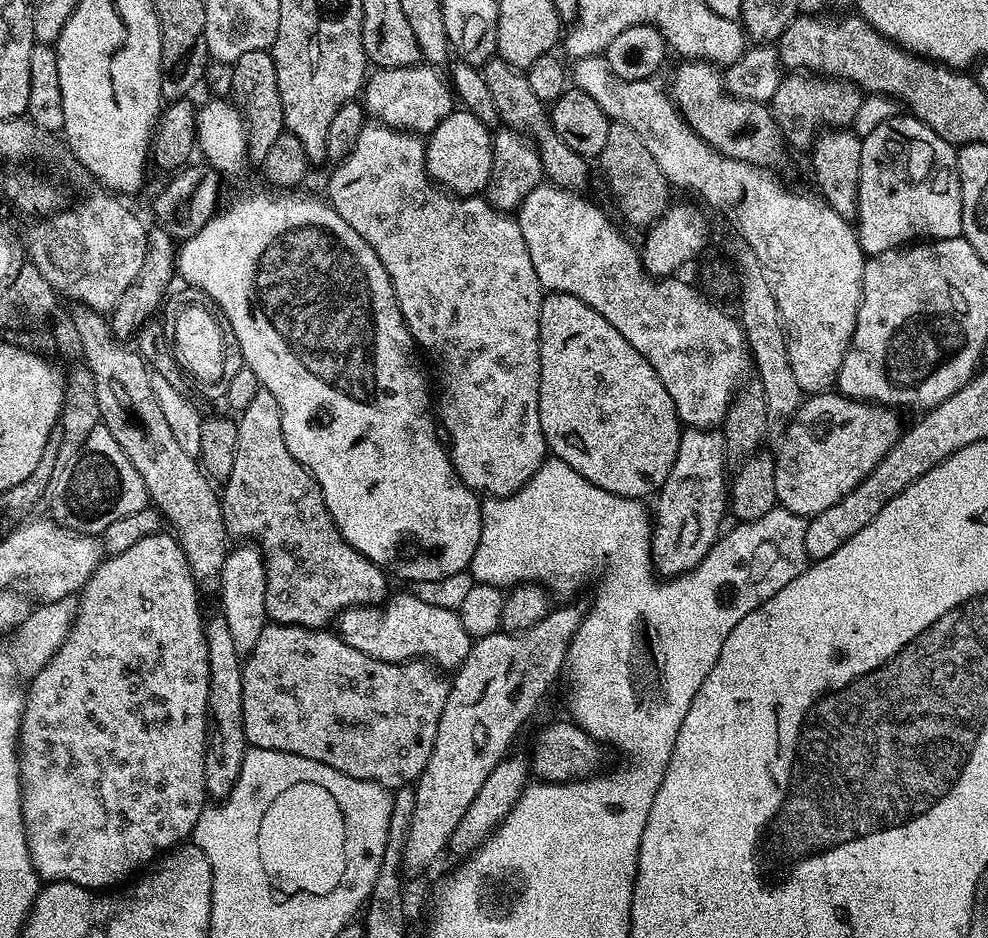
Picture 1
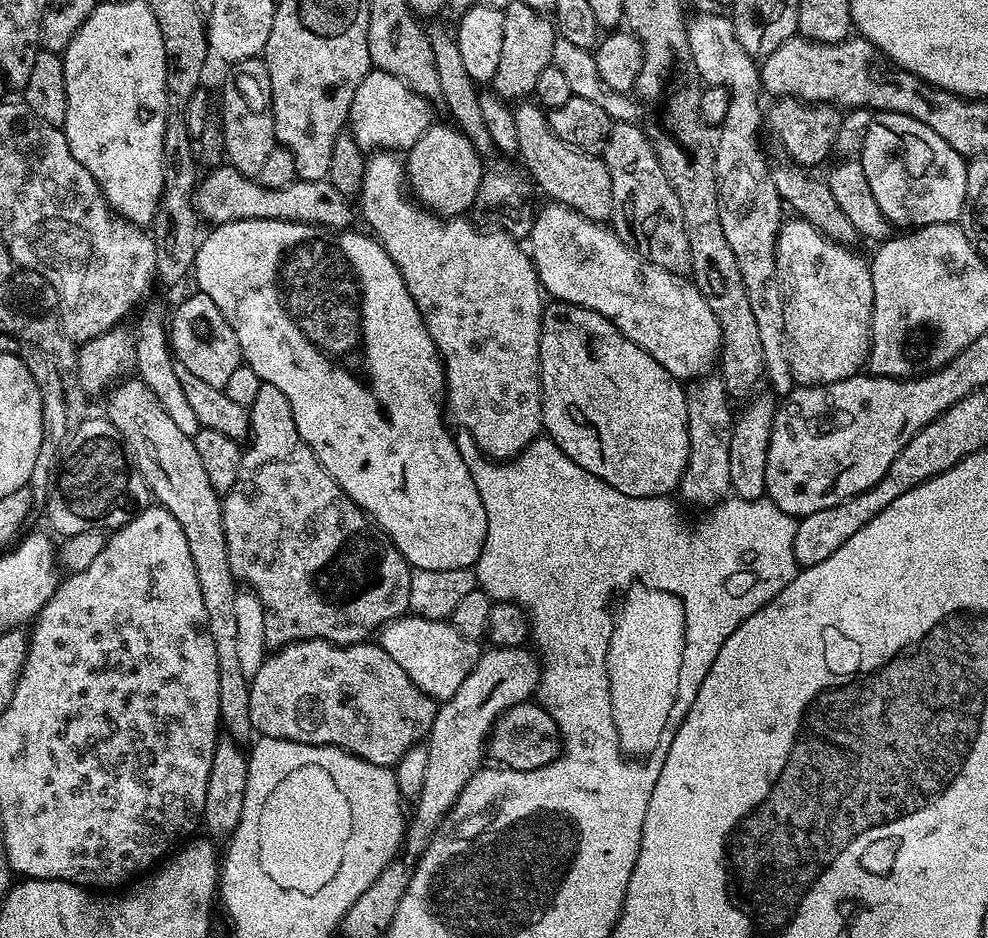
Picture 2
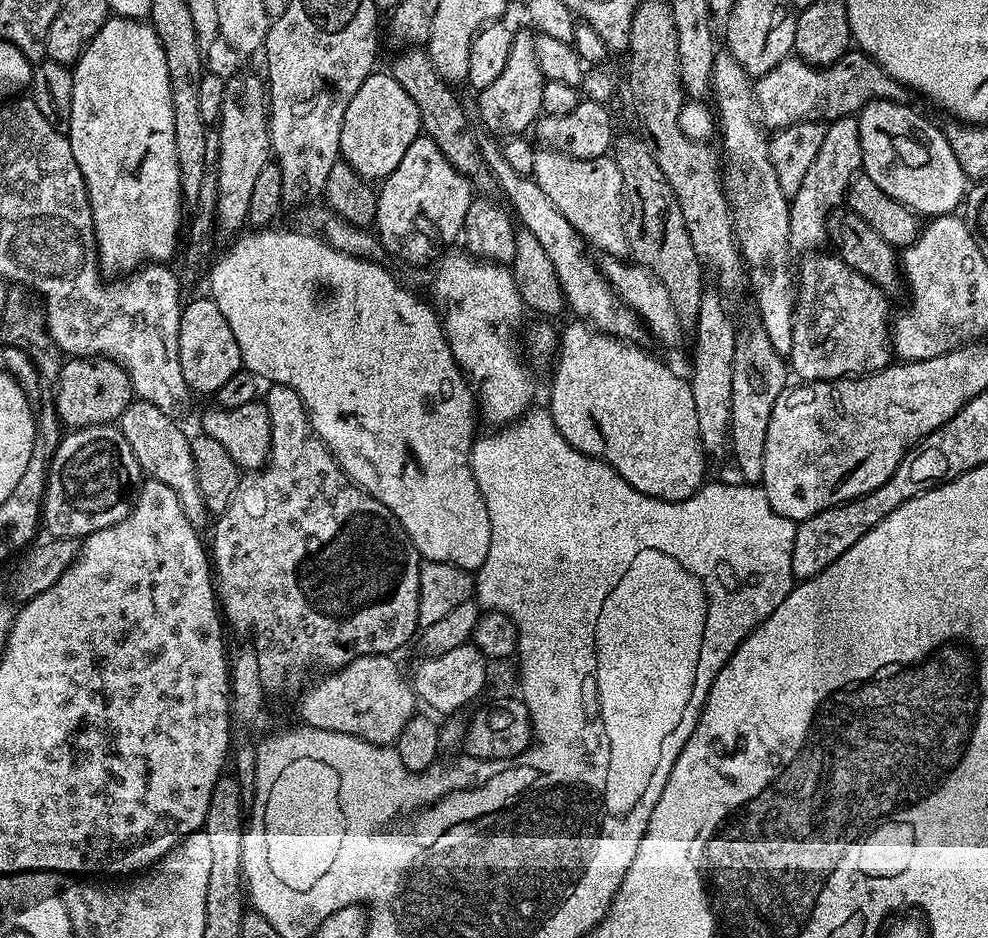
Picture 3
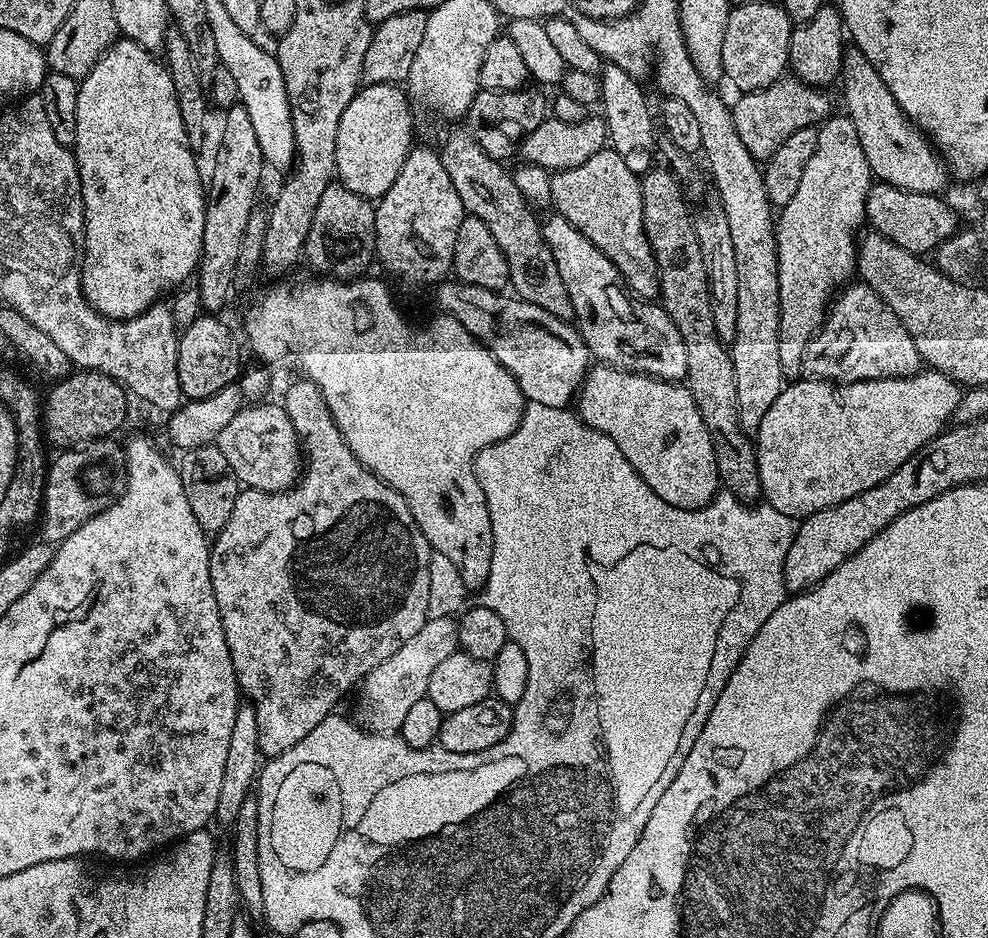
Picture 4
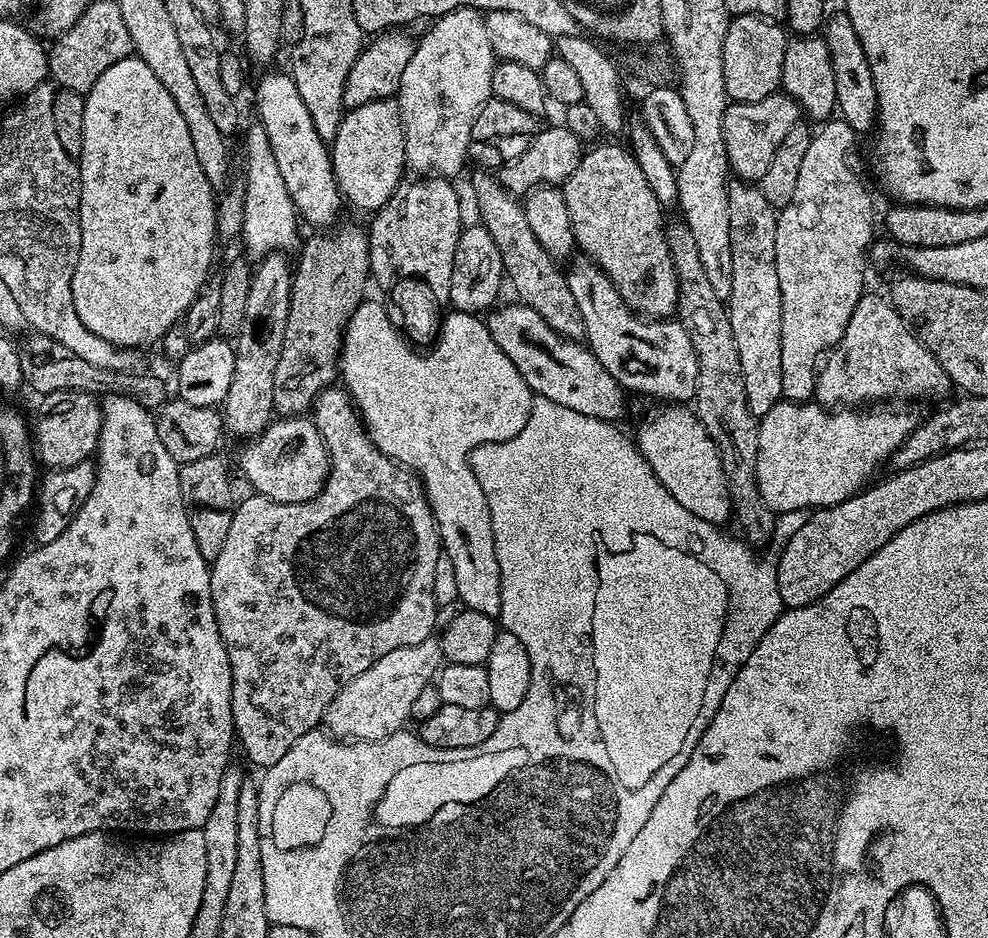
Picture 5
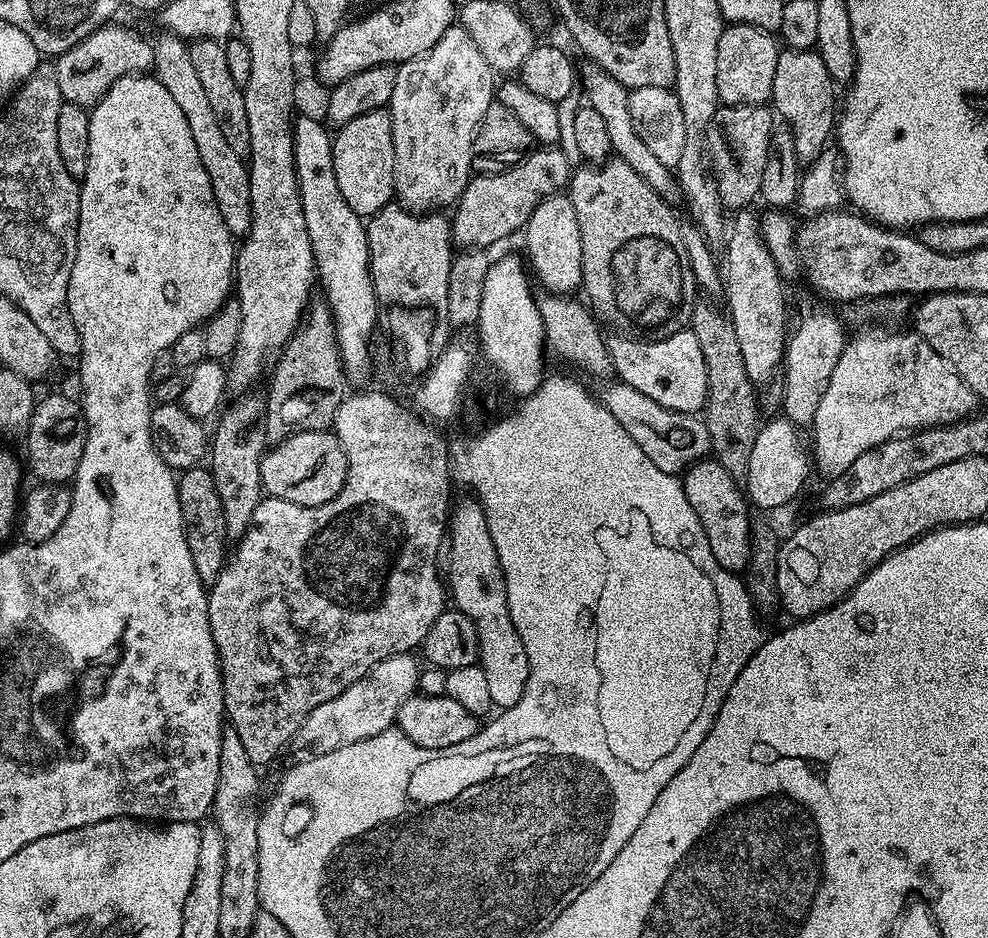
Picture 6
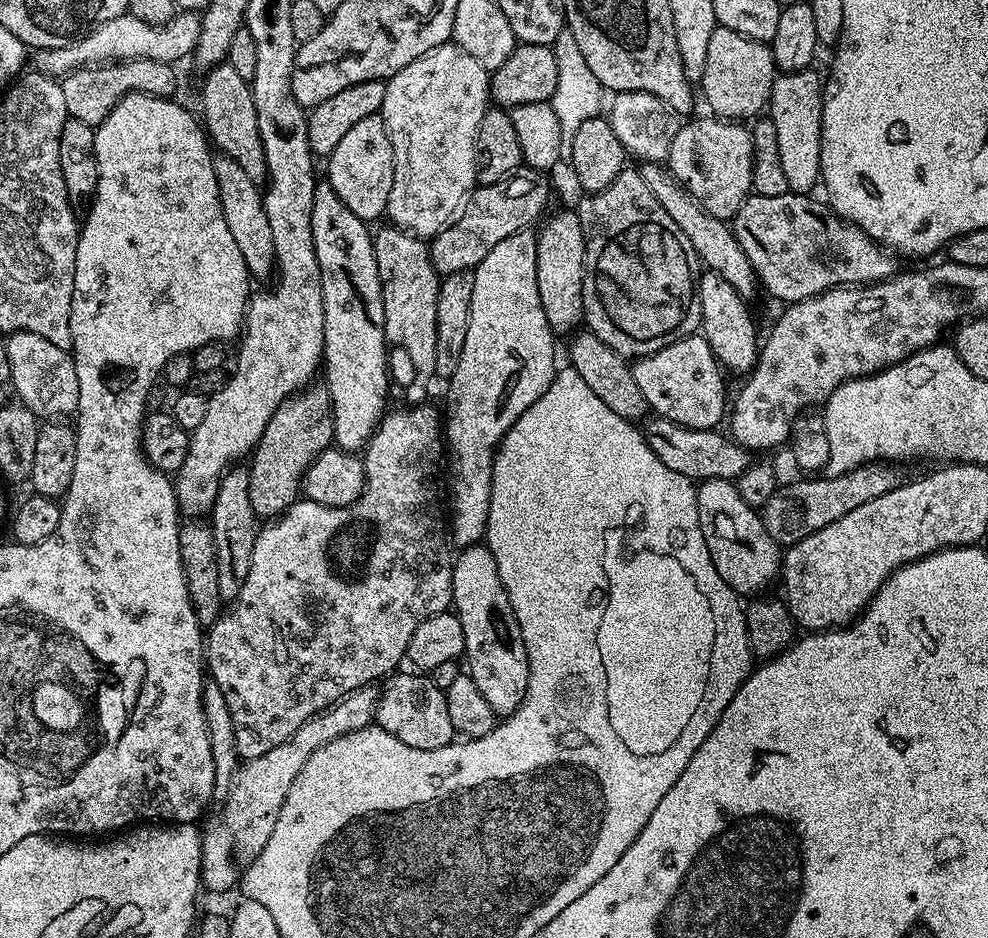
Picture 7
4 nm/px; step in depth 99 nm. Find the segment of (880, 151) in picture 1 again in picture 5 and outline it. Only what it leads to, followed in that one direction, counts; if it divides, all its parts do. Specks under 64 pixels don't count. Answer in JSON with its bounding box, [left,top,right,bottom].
[822,10,876,134]

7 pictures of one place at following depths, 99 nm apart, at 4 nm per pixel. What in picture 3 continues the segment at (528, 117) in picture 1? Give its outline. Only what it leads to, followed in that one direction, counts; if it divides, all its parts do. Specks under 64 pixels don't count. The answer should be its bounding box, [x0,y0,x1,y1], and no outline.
[532,147,629,258]

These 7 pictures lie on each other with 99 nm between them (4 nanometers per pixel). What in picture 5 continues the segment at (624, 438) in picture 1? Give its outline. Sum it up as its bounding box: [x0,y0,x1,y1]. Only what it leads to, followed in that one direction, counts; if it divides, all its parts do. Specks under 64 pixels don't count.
[634,406,732,526]

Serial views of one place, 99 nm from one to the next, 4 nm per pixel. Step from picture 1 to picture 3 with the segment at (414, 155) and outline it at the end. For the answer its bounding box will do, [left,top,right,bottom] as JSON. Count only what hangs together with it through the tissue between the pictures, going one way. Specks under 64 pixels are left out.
[432,251,534,426]

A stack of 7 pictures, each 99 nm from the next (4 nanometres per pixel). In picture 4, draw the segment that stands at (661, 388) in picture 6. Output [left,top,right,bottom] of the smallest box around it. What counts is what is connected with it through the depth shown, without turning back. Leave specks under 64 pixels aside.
[542,214,688,381]

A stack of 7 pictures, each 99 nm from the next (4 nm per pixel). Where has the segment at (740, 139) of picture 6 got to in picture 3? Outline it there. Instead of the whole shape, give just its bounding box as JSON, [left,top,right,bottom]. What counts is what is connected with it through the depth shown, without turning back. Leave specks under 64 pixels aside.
[754,50,910,130]

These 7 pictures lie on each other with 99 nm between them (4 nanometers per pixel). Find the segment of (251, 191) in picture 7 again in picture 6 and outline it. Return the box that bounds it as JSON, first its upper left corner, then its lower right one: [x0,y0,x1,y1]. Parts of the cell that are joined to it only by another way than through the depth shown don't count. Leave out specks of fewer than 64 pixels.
[151,35,252,238]

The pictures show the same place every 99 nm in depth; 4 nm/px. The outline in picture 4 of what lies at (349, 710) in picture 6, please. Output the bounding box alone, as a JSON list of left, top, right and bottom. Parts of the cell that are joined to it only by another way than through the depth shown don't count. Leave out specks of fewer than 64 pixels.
[355,616,459,733]

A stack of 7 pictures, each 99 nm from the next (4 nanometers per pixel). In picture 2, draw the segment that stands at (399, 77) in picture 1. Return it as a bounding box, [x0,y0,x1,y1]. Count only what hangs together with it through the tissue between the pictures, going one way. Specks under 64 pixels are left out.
[347,70,434,154]

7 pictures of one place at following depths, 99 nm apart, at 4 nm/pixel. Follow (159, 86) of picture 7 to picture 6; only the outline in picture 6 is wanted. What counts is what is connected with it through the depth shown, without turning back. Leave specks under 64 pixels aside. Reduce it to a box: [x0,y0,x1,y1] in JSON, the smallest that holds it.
[54,22,154,109]

